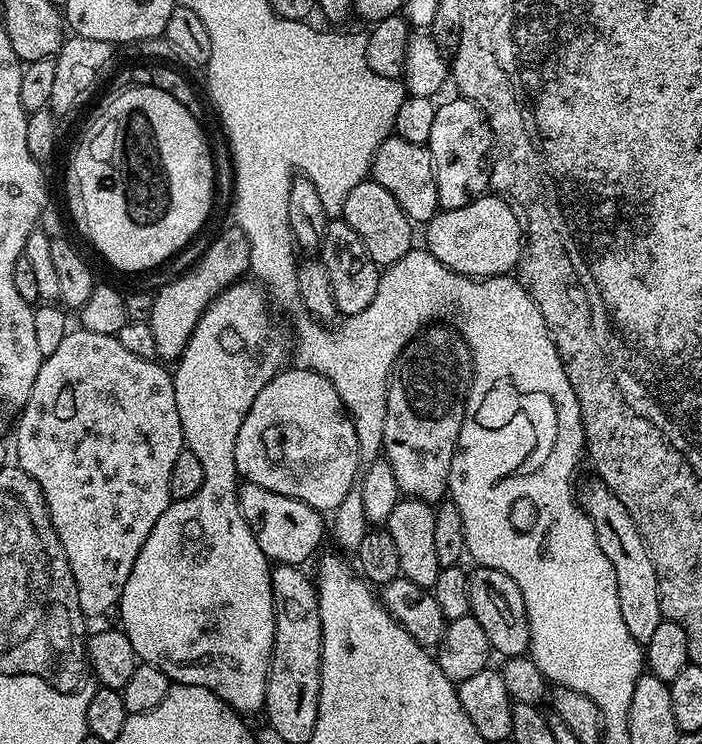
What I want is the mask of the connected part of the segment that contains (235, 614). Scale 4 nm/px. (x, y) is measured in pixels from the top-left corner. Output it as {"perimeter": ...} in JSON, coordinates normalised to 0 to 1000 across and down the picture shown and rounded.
{"perimeter":[[[338,379],[321,387],[306,403],[298,409],[296,414],[288,422],[288,427],[282,433],[282,438],[276,444],[276,449],[268,457],[266,465],[262,468],[262,474],[256,477],[256,483],[249,485],[248,504],[245,512],[248,513],[248,530],[254,540],[254,562],[259,567],[259,578],[262,579],[262,594],[266,606],[276,609],[282,614],[282,621],[288,621],[288,655],[282,657],[282,664],[276,664],[264,672],[246,672],[239,679],[239,684],[231,691],[231,696],[225,696],[225,702],[219,702],[219,712],[214,712],[214,718],[208,723],[208,728],[202,728],[202,739],[197,739],[197,750],[191,750],[191,766],[185,766],[185,777],[179,777],[179,788],[171,800],[171,809],[168,813],[168,824],[171,823],[170,843],[185,858],[185,868],[191,868],[195,883],[204,891],[219,895],[225,901],[231,901],[231,906],[236,906],[241,915],[254,919],[275,919],[276,922],[288,922],[293,927],[299,927],[311,938],[316,938],[335,956],[343,960],[355,960],[353,957],[370,957],[376,950],[376,940],[379,938],[379,922],[382,921],[382,902],[385,901],[385,890],[387,888],[387,870],[390,868],[390,841],[393,840],[393,810],[387,802],[387,763],[385,755],[379,750],[379,745],[373,745],[373,734],[368,734],[368,728],[362,723],[362,718],[356,712],[356,707],[350,702],[350,696],[345,696],[345,685],[342,684],[342,652],[345,649],[343,641],[336,632],[336,622],[333,621],[333,599],[339,594],[339,578],[345,573],[345,567],[350,567],[350,556],[356,556],[356,546],[362,546],[362,535],[368,535],[368,528],[373,526],[373,519],[379,519],[379,513],[385,513],[385,508],[390,508],[402,496],[412,488],[413,484],[413,452],[403,446],[396,437],[387,431],[387,425],[382,421],[382,409],[385,414],[385,403],[379,397],[375,386],[369,380],[358,379],[359,382],[348,382],[349,379]]]}

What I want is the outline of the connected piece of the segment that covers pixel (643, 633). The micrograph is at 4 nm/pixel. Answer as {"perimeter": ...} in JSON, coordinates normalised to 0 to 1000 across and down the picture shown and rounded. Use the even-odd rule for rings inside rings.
{"perimeter":[[[842,642],[823,656],[826,684],[840,696],[840,707],[846,707],[846,718],[852,723],[852,734],[863,750],[869,750],[869,761],[875,761],[875,777],[880,777],[880,816],[886,820],[886,831],[892,836],[892,847],[913,868],[922,868],[932,847],[937,847],[940,835],[946,832],[940,813],[937,777],[929,759],[926,745],[920,739],[920,728],[915,728],[915,718],[909,718],[909,707],[903,707],[903,696],[897,696],[897,685],[880,675],[880,669],[853,642]]]}

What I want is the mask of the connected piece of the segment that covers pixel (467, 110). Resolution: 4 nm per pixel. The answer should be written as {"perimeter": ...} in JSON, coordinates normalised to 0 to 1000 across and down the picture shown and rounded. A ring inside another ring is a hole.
{"perimeter":[[[652,132],[647,137],[635,137],[635,142],[623,145],[618,169],[613,173],[613,185],[607,195],[610,206],[615,210],[618,223],[618,239],[624,255],[624,272],[627,280],[651,280],[664,277],[672,269],[691,262],[697,257],[701,241],[701,218],[684,215],[678,202],[667,202],[667,210],[655,212],[655,202],[650,202],[647,212],[647,185],[652,183],[652,199],[658,199],[655,183],[701,183],[701,172],[695,168],[695,159],[675,136]]]}

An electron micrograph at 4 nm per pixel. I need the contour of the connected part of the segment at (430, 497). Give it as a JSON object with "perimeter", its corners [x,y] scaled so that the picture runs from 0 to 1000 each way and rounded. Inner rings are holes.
{"perimeter":[[[605,440],[570,473],[553,512],[544,613],[556,621],[577,668],[611,675],[634,671],[671,509],[672,472],[648,440]]]}

